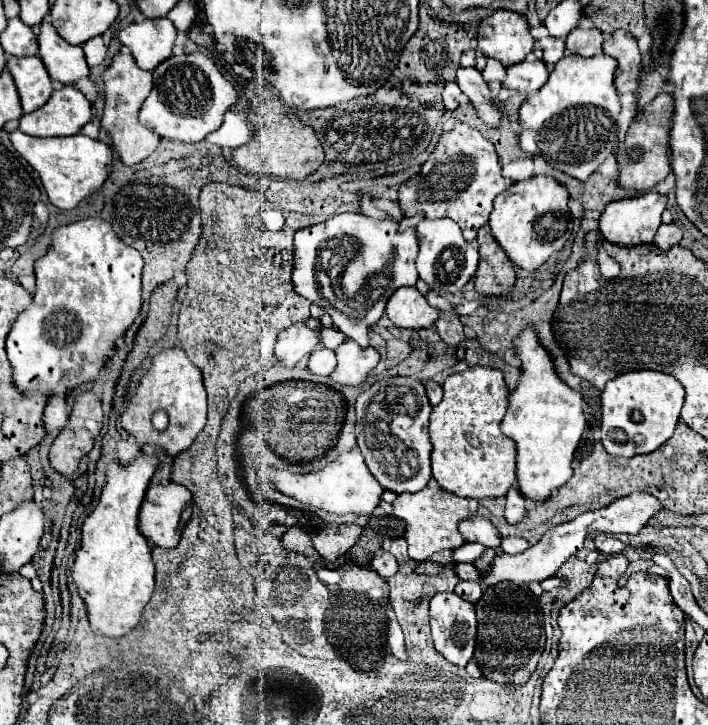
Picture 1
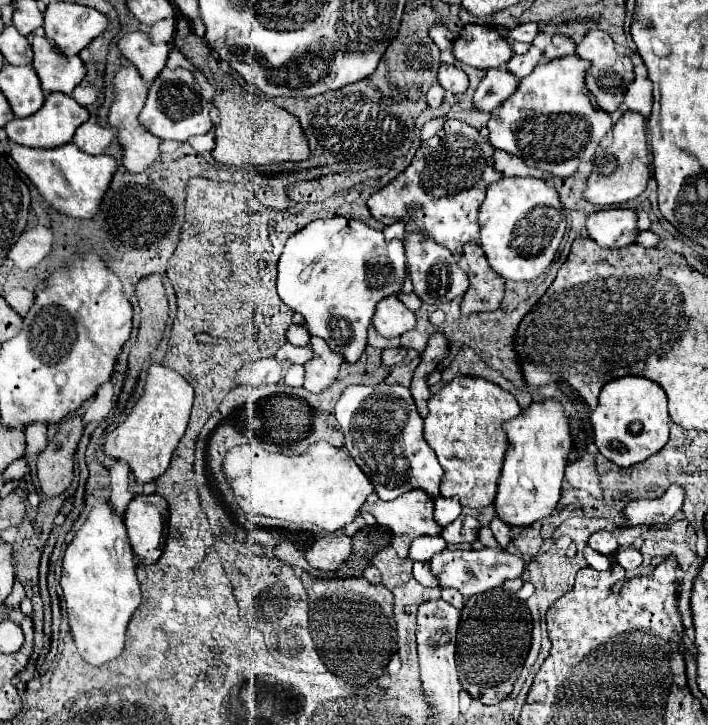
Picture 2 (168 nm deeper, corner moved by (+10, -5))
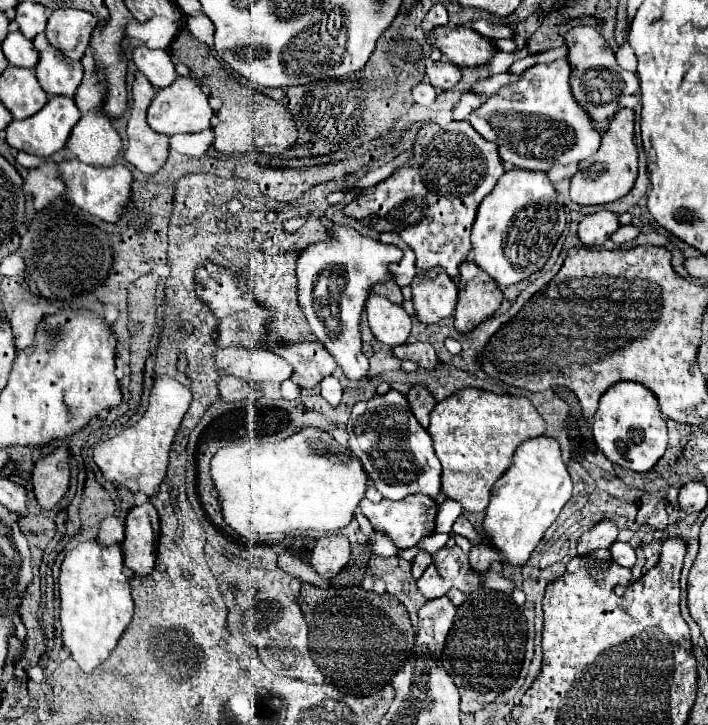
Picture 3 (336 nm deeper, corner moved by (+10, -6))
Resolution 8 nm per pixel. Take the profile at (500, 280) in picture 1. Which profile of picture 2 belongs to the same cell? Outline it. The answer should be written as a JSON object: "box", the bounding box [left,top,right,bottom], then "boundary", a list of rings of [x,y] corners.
{"box":[460,241,504,315],"boundary":[[[470,241],[464,245],[464,259],[468,263],[470,285],[460,305],[462,313],[470,315],[480,311],[496,311],[504,299],[504,279],[488,267],[478,243]]]}

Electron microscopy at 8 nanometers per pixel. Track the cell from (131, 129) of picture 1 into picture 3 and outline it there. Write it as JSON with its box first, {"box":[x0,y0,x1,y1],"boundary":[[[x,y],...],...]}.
{"box":[124,72,168,174],"boundary":[[[138,72],[132,86],[134,102],[128,118],[128,150],[124,158],[144,174],[158,172],[168,158],[168,136],[154,132],[146,122],[146,110],[154,94],[154,86]]]}

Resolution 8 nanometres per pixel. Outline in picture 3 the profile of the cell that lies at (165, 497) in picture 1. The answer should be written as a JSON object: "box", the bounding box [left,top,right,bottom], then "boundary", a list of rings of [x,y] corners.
{"box":[122,506,154,576],"boundary":[[[134,506],[126,516],[126,536],[122,542],[124,564],[136,576],[148,576],[154,570],[154,530],[144,508]]]}

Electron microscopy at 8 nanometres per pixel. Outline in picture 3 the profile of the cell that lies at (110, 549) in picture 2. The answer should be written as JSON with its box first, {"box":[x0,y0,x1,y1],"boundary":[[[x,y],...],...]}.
{"box":[60,540,134,672],"boundary":[[[96,540],[80,542],[60,568],[60,624],[62,644],[84,672],[92,672],[116,648],[122,632],[132,620],[134,602],[130,582],[122,572],[122,550],[118,544],[102,546]]]}

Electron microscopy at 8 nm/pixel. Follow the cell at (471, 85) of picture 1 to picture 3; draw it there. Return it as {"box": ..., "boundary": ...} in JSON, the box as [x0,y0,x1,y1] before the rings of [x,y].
{"box":[426,62,462,90],"boundary":[[[432,62],[426,68],[426,80],[440,90],[450,90],[460,82],[462,70],[452,62]]]}

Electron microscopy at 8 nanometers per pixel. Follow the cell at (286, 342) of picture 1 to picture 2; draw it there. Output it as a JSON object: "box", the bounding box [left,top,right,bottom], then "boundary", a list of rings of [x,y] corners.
{"box":[236,357,284,387],"boundary":[[[266,357],[256,363],[244,365],[238,371],[236,381],[252,387],[258,387],[262,383],[278,383],[282,379],[282,369],[284,369],[284,363],[280,363],[276,357]]]}

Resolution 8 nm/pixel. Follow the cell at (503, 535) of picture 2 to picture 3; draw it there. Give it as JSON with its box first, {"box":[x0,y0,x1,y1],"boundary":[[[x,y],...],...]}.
{"box":[468,542,502,572],"boundary":[[[480,542],[478,546],[474,546],[474,548],[470,550],[468,560],[470,560],[470,564],[472,564],[472,570],[482,572],[482,570],[486,570],[492,562],[502,560],[502,558],[500,558],[500,552],[494,552],[492,546],[484,546],[484,542]]]}

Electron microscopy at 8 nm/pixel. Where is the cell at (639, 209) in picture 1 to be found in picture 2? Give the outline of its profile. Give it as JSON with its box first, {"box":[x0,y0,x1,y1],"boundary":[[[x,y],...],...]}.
{"box":[588,209,638,247],"boundary":[[[602,209],[588,215],[588,235],[600,247],[628,247],[638,241],[638,217],[634,209]]]}

